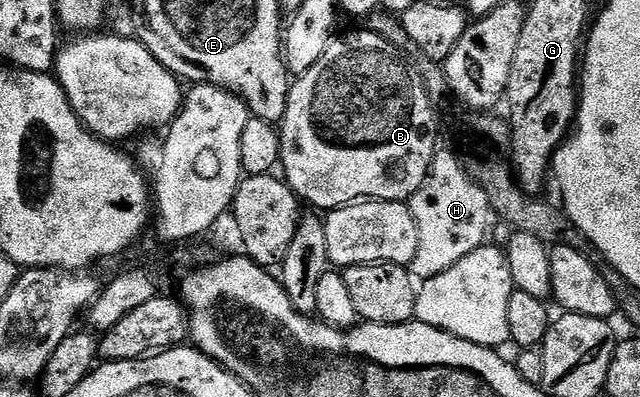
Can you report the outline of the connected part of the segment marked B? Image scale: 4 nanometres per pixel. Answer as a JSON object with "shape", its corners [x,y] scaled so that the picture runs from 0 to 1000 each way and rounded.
{"shape":[[[567,73],[561,88],[553,88],[547,98],[553,118],[542,128],[517,126],[488,174],[481,174],[473,189],[464,191],[458,202],[447,285],[438,312],[438,338],[441,343],[441,398],[438,403],[439,428],[447,428],[444,438],[445,458],[453,463],[459,489],[467,504],[486,511],[486,524],[503,537],[514,537],[525,521],[539,521],[542,511],[558,511],[561,506],[602,506],[620,511],[623,506],[639,506],[647,489],[663,469],[672,418],[677,416],[678,388],[686,378],[684,363],[684,300],[678,292],[678,259],[672,252],[672,239],[666,232],[666,209],[645,179],[628,131],[605,103],[586,88],[577,73]]]}

